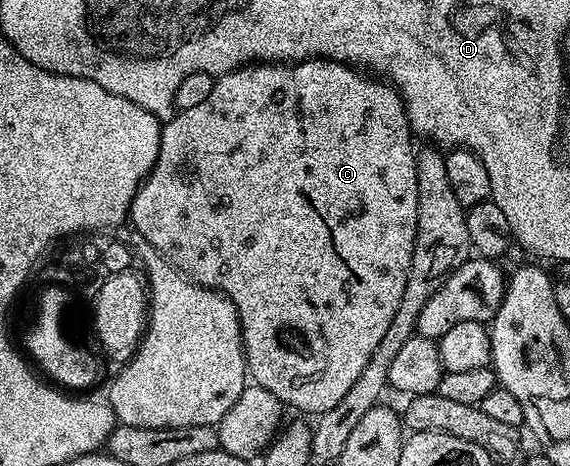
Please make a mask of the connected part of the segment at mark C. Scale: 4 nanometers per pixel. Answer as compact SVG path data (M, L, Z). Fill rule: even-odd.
M329 59L243 65L241 69L221 74L215 80L208 99L179 108L163 124L158 158L132 199L128 221L134 224L133 232L144 235L144 239L148 239L148 243L160 251L165 261L170 261L197 285L218 290L234 304L242 328L242 350L246 356L249 380L264 387L264 391L272 391L283 406L290 408L291 405L302 413L319 415L336 407L336 403L351 390L352 383L360 379L361 371L372 359L380 339L387 334L403 298L418 218L418 159L413 140L406 105L397 89L361 68ZM289 329L306 340L303 349L293 349L282 342L282 333Z

